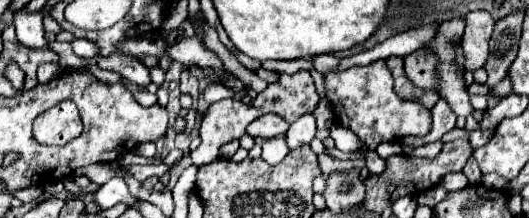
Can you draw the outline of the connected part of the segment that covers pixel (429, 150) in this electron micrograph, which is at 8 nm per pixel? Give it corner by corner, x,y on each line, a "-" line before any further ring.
438,140
433,143
429,143
424,146
420,146
416,149
412,149
406,146
405,144
403,144
402,142
400,142
399,144
403,149
403,151
410,157
428,157
431,159
436,157
440,153
443,147
443,143
441,140

